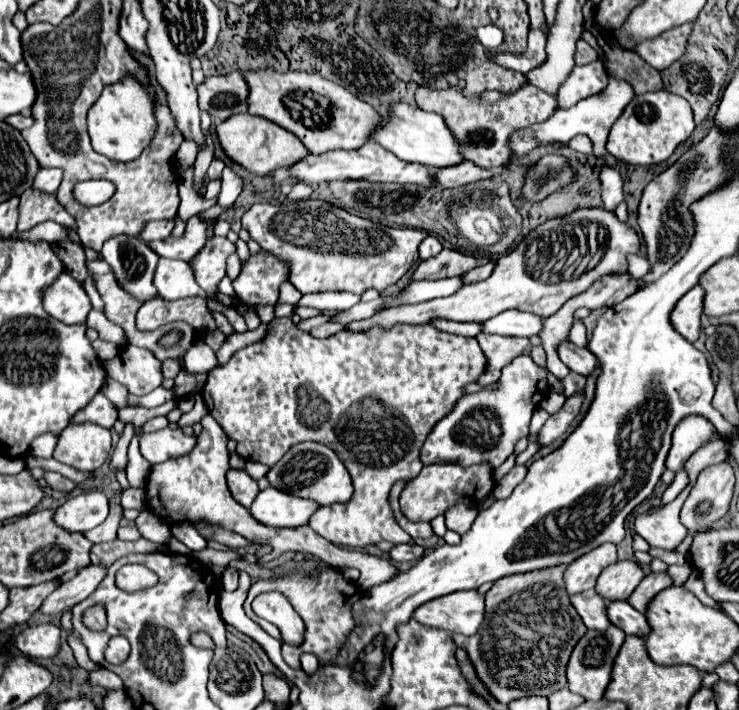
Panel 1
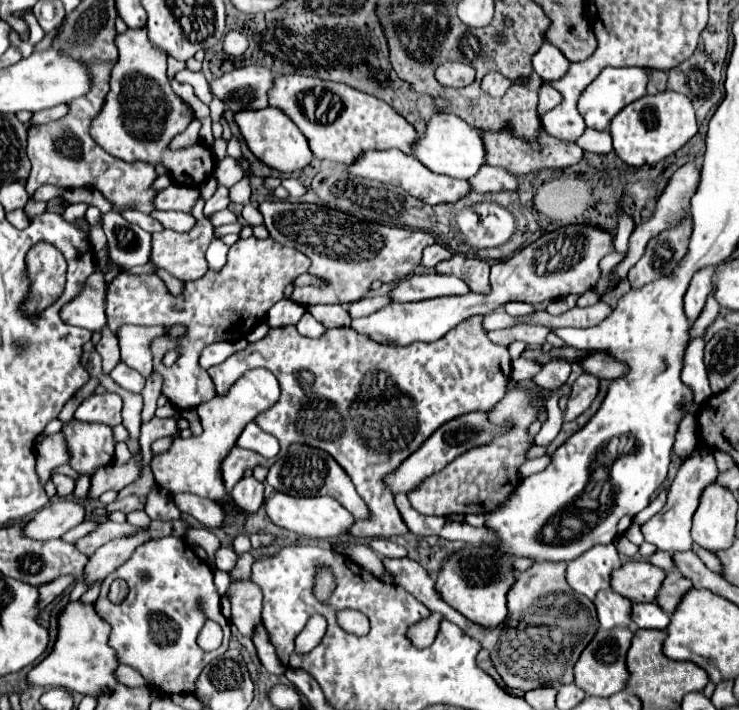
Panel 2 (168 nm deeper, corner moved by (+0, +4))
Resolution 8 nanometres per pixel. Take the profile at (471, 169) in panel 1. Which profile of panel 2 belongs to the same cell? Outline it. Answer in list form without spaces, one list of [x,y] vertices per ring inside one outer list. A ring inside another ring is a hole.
[[[483,166],[479,176],[475,176],[475,180],[469,180],[471,190],[475,192],[503,192],[503,190],[517,190],[517,178],[503,170],[503,168],[495,168],[495,166]]]

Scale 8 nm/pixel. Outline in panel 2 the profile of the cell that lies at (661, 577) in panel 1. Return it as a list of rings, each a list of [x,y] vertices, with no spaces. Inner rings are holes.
[[[671,570],[671,572],[667,574],[667,580],[663,582],[663,588],[659,590],[657,604],[661,604],[663,610],[671,616],[671,614],[675,612],[675,608],[679,606],[683,594],[685,594],[687,590],[691,590],[691,588],[693,588],[691,580],[687,580],[681,572]]]

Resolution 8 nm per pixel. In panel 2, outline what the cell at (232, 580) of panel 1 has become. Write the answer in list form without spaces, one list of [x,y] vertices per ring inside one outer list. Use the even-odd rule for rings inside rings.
[[[219,546],[219,550],[215,552],[215,566],[217,566],[219,570],[231,572],[231,570],[235,568],[235,562],[237,562],[237,554],[235,554],[231,548]]]

